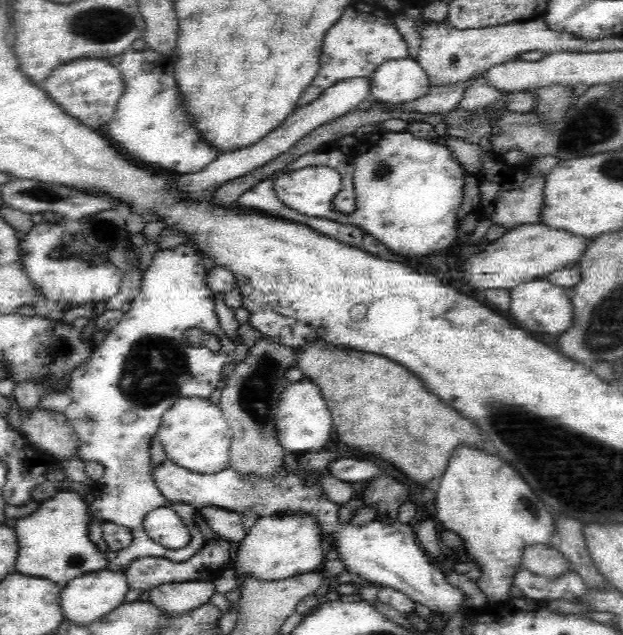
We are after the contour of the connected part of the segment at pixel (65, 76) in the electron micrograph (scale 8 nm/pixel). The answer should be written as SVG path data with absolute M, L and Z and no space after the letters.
M95 59L76 60L61 65L44 79L41 88L47 98L71 119L78 121L81 126L95 129L111 119L113 110L117 107L117 99L123 93L119 72L105 60Z

